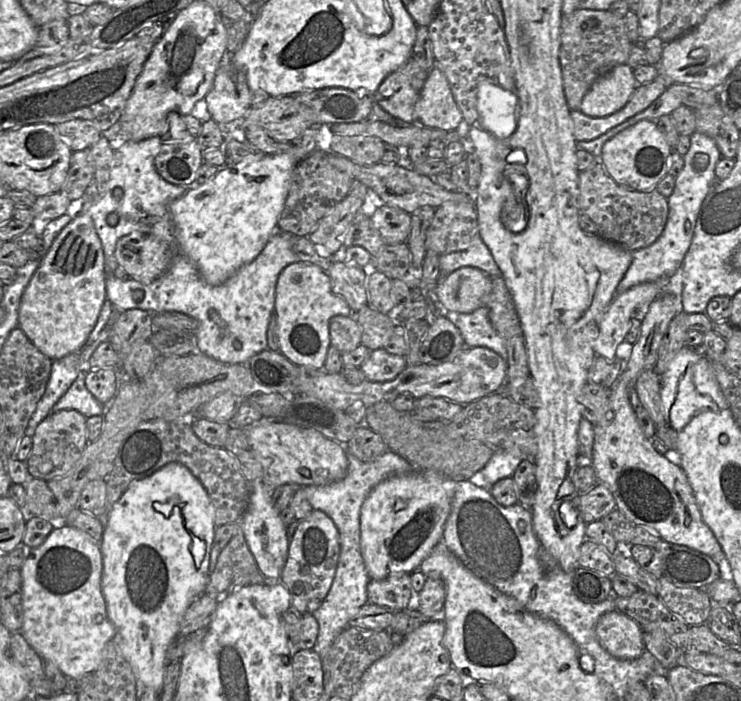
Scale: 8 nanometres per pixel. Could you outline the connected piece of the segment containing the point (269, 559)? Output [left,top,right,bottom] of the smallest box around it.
[240,480,291,582]

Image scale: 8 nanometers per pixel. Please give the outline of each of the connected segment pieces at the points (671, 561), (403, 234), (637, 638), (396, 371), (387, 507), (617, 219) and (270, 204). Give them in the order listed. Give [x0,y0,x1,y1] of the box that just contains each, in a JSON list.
[[653,540,720,589],[371,204,411,244],[596,611,646,659],[359,348,407,382],[361,471,452,580],[579,162,669,251],[170,126,320,286]]

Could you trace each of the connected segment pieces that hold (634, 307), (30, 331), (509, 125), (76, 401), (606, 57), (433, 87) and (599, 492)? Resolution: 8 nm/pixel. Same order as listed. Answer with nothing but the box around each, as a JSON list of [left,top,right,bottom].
[[594,282,664,359],[18,134,114,360],[477,82,517,138],[52,371,105,417],[559,9,633,110],[414,67,463,131],[579,483,616,524]]

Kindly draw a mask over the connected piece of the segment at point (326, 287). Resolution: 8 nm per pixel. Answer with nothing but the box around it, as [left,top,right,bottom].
[274,262,352,369]

